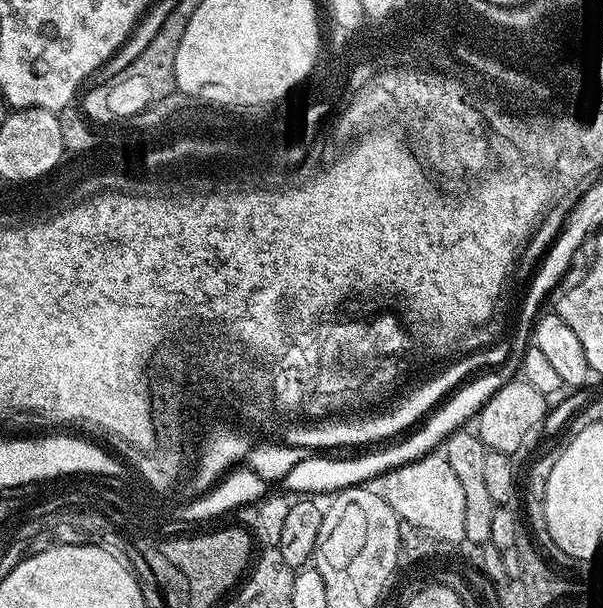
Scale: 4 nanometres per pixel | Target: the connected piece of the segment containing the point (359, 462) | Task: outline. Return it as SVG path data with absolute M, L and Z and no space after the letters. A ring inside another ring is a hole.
M504 366L490 367L488 370L472 375L452 391L415 429L409 430L407 434L395 441L388 441L383 445L361 450L359 452L361 455L348 453L345 454L348 455L345 459L331 459L333 456L328 453L309 454L307 459L299 461L286 473L282 480L282 486L285 487L283 490L292 497L320 497L316 495L324 494L327 496L329 493L344 491L347 487L359 487L372 481L368 479L379 480L384 472L390 471L394 467L400 467L404 463L412 463L415 459L421 459L424 455L433 454L444 440L467 424L464 423L467 419L468 422L475 420L476 416L480 414L488 400L486 385L500 386L502 382L507 382L509 377L509 372Z

